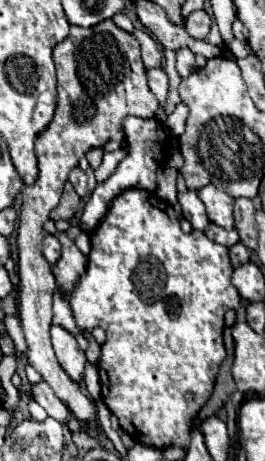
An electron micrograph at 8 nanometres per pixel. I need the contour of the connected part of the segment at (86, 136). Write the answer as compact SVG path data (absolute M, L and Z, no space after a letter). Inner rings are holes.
M103 20L91 28L71 26L71 34L53 48L53 60L57 68L57 108L49 126L35 138L35 154L39 160L39 176L23 190L23 206L19 216L19 322L27 340L29 364L43 376L53 388L55 396L69 408L69 412L95 428L97 412L93 402L81 392L59 366L51 340L51 302L57 288L51 264L43 258L41 244L45 238L43 224L49 220L49 212L59 204L63 184L69 172L77 166L79 158L91 148L103 148L107 140L123 140L123 120L127 116L153 118L159 102L151 92L141 62L139 42L129 32L117 28L113 20Z

